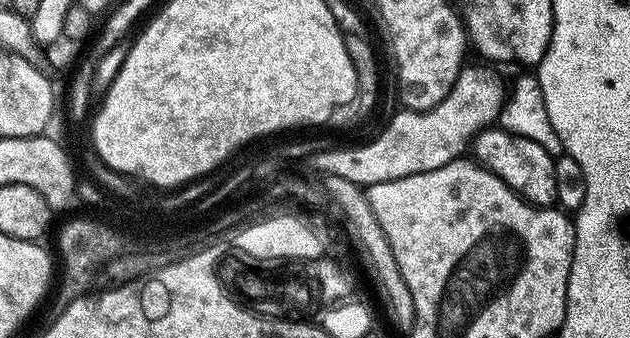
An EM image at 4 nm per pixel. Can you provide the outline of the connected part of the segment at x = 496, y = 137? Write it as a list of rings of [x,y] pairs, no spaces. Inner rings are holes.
[[[491,126],[474,137],[472,152],[475,152],[473,155],[477,163],[501,178],[523,200],[529,200],[539,208],[549,208],[557,201],[555,157],[550,156],[544,146],[536,146],[536,142],[528,138],[520,138],[503,128]]]

